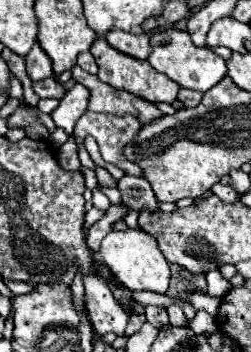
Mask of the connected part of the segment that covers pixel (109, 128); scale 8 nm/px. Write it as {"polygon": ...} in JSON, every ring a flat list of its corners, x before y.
{"polygon":[[86,112,74,130,74,136,84,138,86,134,92,134,100,146,100,154,106,162,116,164,130,176,140,176,140,168,132,162,124,162,122,150,132,138,138,134,142,126,136,122,136,118,116,118,108,114,96,114,96,112]]}

